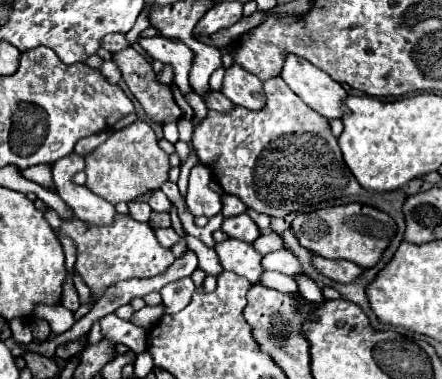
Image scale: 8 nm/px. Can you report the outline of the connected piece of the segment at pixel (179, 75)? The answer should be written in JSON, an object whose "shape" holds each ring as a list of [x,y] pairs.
{"shape":[[[139,37],[139,47],[155,61],[161,61],[163,65],[169,65],[173,69],[175,85],[181,89],[181,93],[189,91],[189,69],[193,63],[193,51],[173,39],[167,37]]]}

